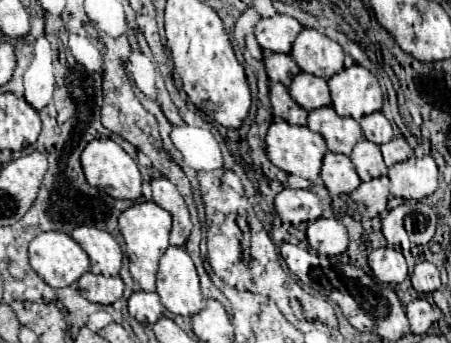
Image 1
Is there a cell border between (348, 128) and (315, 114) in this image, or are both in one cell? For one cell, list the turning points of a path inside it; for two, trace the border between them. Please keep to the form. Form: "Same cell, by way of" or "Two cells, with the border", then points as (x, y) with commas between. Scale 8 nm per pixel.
Same cell, by way of (343, 134), (322, 113)

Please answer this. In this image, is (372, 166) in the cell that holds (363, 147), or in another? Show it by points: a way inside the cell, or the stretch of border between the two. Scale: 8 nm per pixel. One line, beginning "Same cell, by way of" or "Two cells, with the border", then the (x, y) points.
Same cell, by way of (372, 155)

